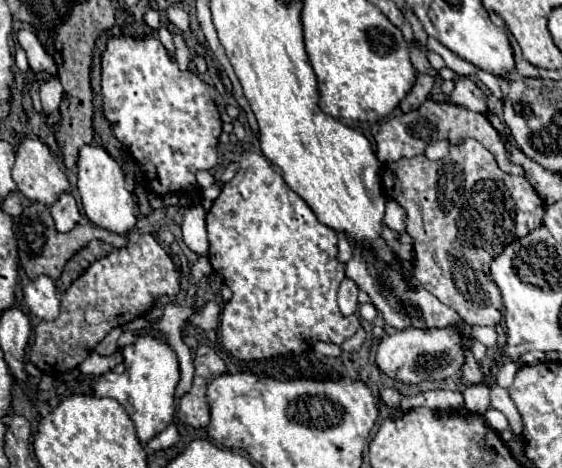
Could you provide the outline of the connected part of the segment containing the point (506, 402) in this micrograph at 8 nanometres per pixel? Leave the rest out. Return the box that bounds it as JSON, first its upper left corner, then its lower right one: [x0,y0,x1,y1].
[490,387,522,435]

